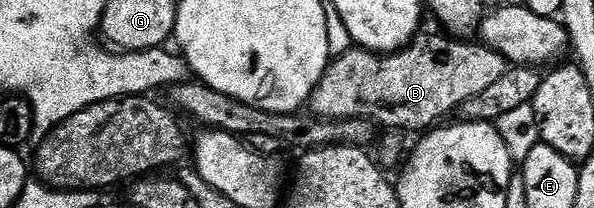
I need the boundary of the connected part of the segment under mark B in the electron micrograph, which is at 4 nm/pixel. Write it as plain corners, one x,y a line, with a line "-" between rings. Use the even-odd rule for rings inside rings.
444,34
423,35
392,53
365,51
365,59
352,59
349,55
341,55
337,59
336,56
309,98
308,110
319,119
371,119
382,128
389,127
385,129
406,127
409,131
424,132
440,124
444,115
452,116
463,102
481,95
509,68
506,58
483,43
460,41

